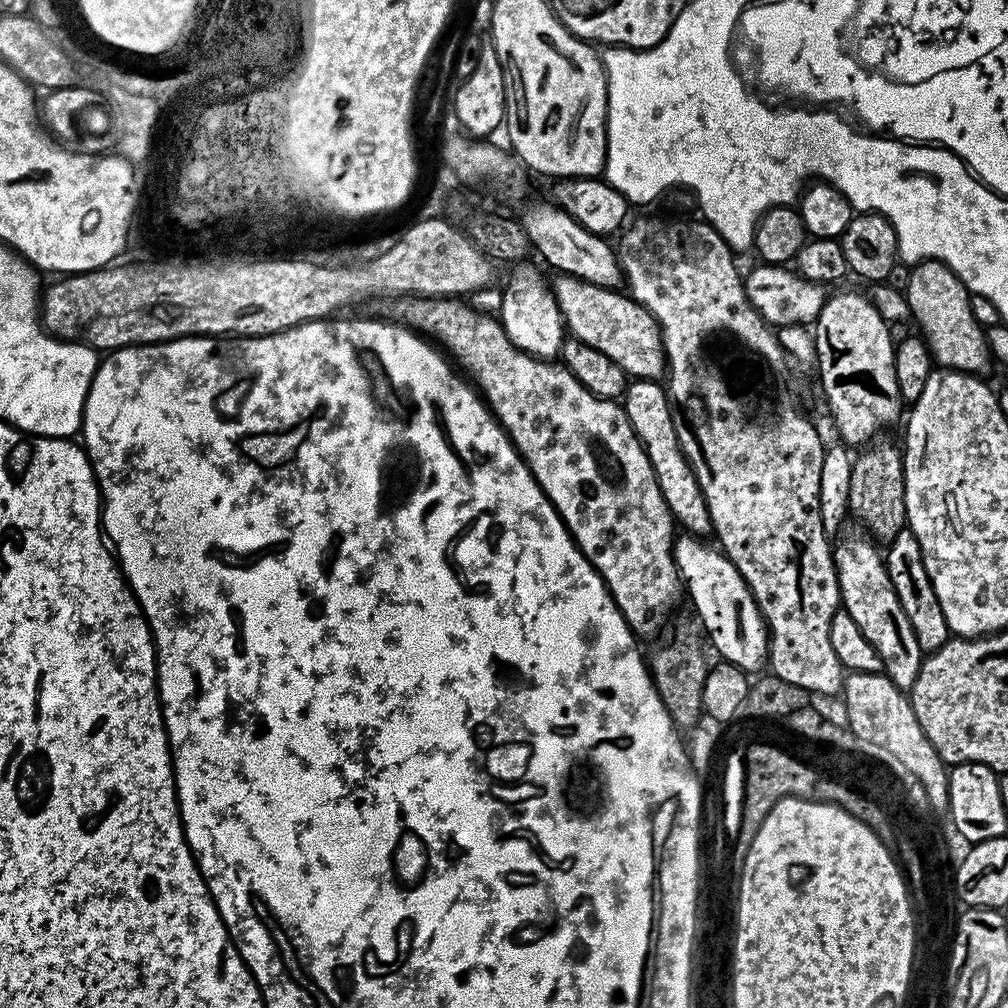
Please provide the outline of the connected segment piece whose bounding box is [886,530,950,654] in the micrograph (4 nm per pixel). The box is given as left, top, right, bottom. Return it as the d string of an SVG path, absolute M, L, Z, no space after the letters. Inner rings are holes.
M910 530L902 531L892 539L891 544L887 545L886 552L888 552L886 567L892 580L892 589L902 602L902 610L906 610L906 618L910 618L910 626L914 626L914 634L921 649L928 654L934 653L948 643L950 633L946 626L946 618L942 614L942 606L938 606L934 586L926 574L918 538Z

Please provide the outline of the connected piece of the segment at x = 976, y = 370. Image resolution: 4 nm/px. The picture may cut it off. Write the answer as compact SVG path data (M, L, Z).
M967 288L954 292L948 304L918 304L908 302L911 319L921 328L922 339L928 345L932 359L941 369L953 372L980 374L990 364L990 353L985 329L977 322L972 313L972 296Z

